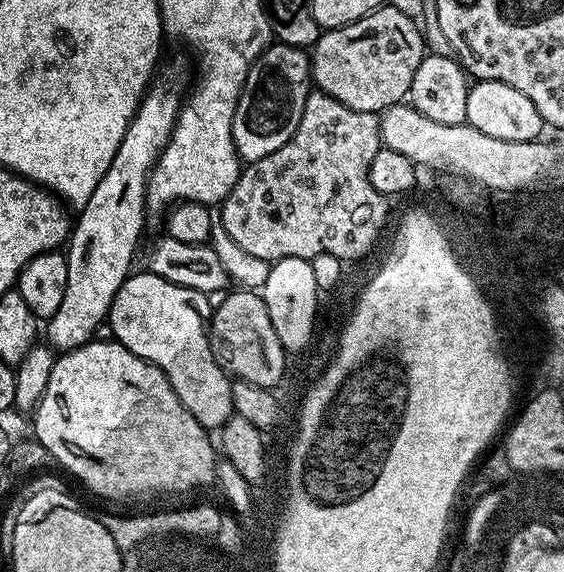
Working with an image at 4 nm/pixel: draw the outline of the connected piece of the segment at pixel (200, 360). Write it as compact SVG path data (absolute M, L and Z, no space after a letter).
M147 269L141 270L141 275L136 274L129 274L108 310L106 327L112 330L111 338L130 349L130 353L162 369L184 408L205 429L223 427L234 413L233 380L212 352L212 340L206 330L206 315L200 312L200 307L207 305L209 296L205 292L186 289L151 275Z

